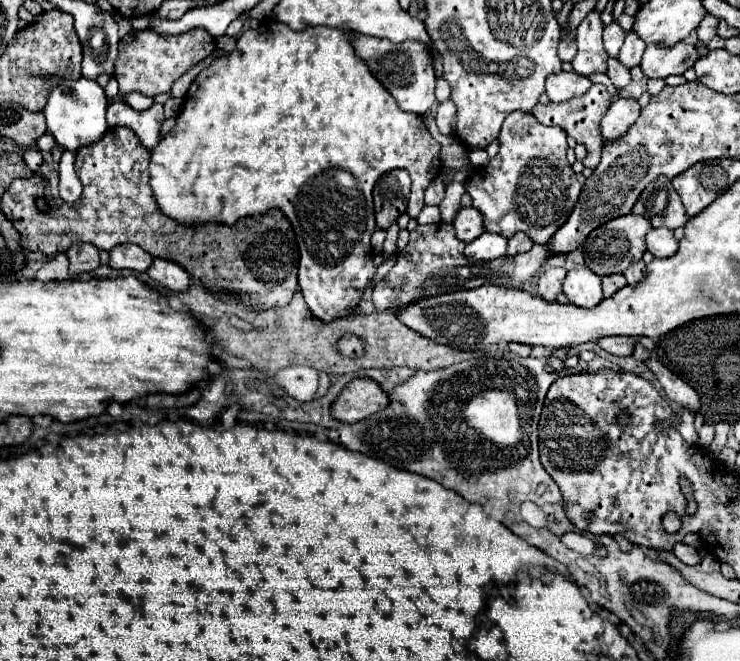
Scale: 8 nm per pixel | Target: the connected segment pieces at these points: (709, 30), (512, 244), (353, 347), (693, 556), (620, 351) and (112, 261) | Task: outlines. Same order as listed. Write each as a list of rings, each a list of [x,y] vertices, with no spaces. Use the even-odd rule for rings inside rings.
[[[709,14],[709,18],[703,18],[703,22],[697,28],[697,36],[703,44],[709,44],[709,40],[717,34],[717,24],[719,24],[719,20],[711,14]]]
[[[517,232],[515,236],[509,238],[509,246],[507,246],[507,256],[515,256],[519,252],[529,252],[533,248],[533,242],[527,238],[527,234]]]
[[[343,338],[339,342],[339,350],[345,356],[361,356],[363,354],[363,342],[359,342],[359,338]]]
[[[683,542],[675,544],[673,552],[675,552],[675,556],[677,556],[683,564],[687,564],[687,566],[695,566],[695,564],[701,560],[701,558],[699,558],[699,554],[697,554],[697,548],[687,546],[687,544],[683,544]]]
[[[607,336],[607,338],[599,338],[597,344],[599,344],[599,348],[603,348],[609,354],[631,356],[635,338],[631,338],[631,336]]]
[[[135,244],[115,246],[109,252],[109,268],[117,268],[117,270],[129,268],[129,270],[145,272],[151,266],[151,262],[153,262],[153,256]]]

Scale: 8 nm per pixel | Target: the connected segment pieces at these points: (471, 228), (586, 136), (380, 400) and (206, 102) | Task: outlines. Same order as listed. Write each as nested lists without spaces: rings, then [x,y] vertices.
[[[461,208],[453,220],[453,226],[455,226],[455,236],[463,242],[471,242],[485,232],[483,216],[475,208]]]
[[[593,84],[587,90],[587,94],[579,96],[579,98],[573,98],[573,100],[567,100],[567,102],[559,102],[559,104],[553,104],[553,102],[549,102],[549,104],[535,104],[535,110],[531,114],[541,124],[557,124],[557,126],[561,126],[579,144],[585,144],[589,154],[583,160],[583,166],[593,170],[599,164],[599,158],[601,158],[601,130],[599,130],[599,122],[601,122],[603,114],[607,112],[609,104],[611,104],[611,94],[607,92],[607,88],[601,86],[601,84]]]
[[[357,378],[349,382],[331,406],[331,416],[345,424],[355,424],[383,408],[387,408],[389,398],[379,388],[377,382],[369,378]]]
[[[265,22],[257,30],[247,30],[239,36],[237,48],[227,54],[217,58],[209,68],[205,68],[191,84],[189,94],[185,96],[183,108],[177,116],[177,122],[169,134],[161,138],[161,142],[151,150],[151,160],[149,160],[149,174],[151,174],[151,188],[155,202],[161,210],[161,214],[169,216],[171,220],[187,226],[199,226],[207,222],[219,222],[233,226],[239,218],[243,216],[255,216],[255,214],[265,214],[271,208],[279,208],[287,220],[291,222],[295,230],[295,240],[299,246],[299,288],[301,294],[313,312],[315,318],[321,322],[333,322],[345,316],[351,316],[357,312],[361,304],[363,290],[373,282],[375,278],[375,264],[373,264],[373,248],[371,248],[371,234],[375,232],[375,214],[373,214],[373,186],[377,178],[383,172],[389,172],[391,168],[405,168],[411,174],[413,180],[413,190],[407,206],[407,214],[411,218],[417,218],[421,208],[425,206],[423,202],[423,192],[429,186],[429,182],[441,172],[441,160],[439,160],[441,144],[433,140],[433,136],[427,132],[423,118],[417,114],[407,114],[405,110],[399,110],[395,98],[383,90],[383,86],[375,80],[375,76],[367,70],[367,66],[355,56],[355,50],[351,50],[349,42],[349,32],[347,30],[337,30],[337,28],[305,28],[303,32],[293,32],[289,30],[287,24],[283,22]]]

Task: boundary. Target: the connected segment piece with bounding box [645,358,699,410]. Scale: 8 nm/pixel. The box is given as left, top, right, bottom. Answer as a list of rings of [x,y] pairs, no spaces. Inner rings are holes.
[[[655,358],[645,360],[645,364],[647,364],[649,370],[653,370],[653,374],[655,374],[657,380],[661,382],[661,386],[663,386],[663,390],[665,390],[665,394],[667,394],[669,400],[673,400],[673,402],[679,404],[679,406],[689,406],[689,408],[693,408],[693,410],[699,408],[699,396],[695,394],[695,390],[693,390],[691,386],[687,386],[681,378],[677,378],[671,370],[667,370],[667,368],[665,368],[659,360],[655,360]]]

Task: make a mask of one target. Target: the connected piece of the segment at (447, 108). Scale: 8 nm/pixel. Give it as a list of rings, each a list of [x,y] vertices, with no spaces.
[[[449,100],[439,104],[437,114],[435,114],[435,120],[437,120],[437,126],[439,126],[439,132],[441,134],[447,134],[449,136],[449,134],[455,132],[455,116],[457,116],[455,104],[451,104]]]

